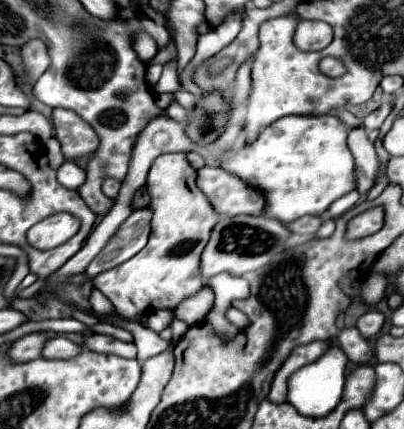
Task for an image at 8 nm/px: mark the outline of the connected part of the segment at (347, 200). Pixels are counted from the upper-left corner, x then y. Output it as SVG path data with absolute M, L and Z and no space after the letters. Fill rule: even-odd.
M352 190L352 192L348 192L346 196L342 196L342 198L338 198L336 202L332 202L332 206L328 208L328 214L334 216L334 218L338 218L338 216L342 216L346 210L350 210L358 200L360 200L358 190Z

